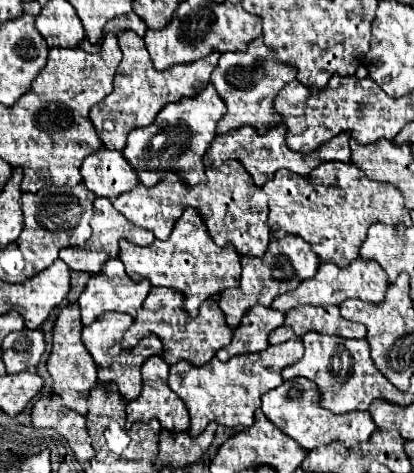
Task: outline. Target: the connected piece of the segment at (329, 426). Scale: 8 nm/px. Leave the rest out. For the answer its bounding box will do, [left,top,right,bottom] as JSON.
[261,378,375,450]

